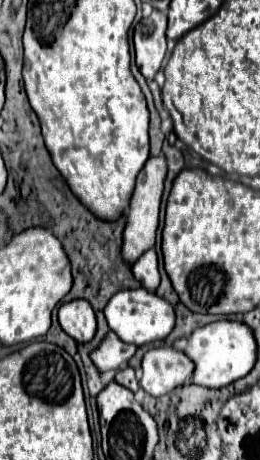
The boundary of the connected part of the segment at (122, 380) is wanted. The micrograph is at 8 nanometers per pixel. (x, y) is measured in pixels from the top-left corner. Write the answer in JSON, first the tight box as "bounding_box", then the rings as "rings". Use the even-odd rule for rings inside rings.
{"bounding_box":[114,367,138,391],"rings":[[[132,367],[120,369],[120,371],[116,373],[114,381],[120,383],[120,385],[124,385],[124,387],[128,387],[130,391],[138,391],[138,381],[136,381],[136,375],[134,375],[134,369],[132,369]]]}

